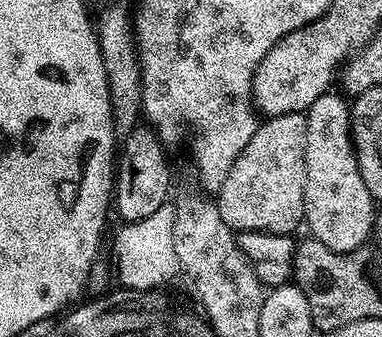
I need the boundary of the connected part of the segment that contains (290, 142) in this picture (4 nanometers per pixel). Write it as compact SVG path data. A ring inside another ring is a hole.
M301 112L266 117L256 127L253 138L249 138L249 143L245 145L245 150L237 154L237 162L229 166L229 175L225 182L221 182L221 190L217 193L217 203L221 218L236 233L268 232L278 236L291 236L294 228L304 223L306 125L307 117Z

